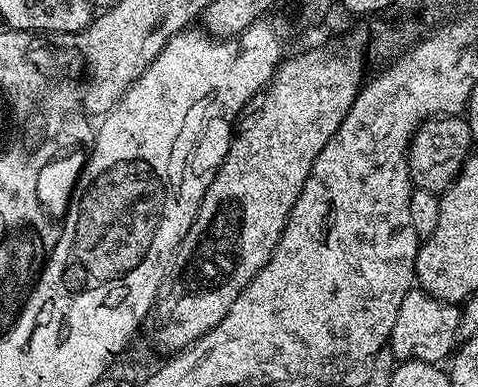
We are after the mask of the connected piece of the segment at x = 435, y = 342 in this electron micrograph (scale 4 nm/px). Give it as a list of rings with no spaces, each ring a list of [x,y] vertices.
[[[411,289],[396,313],[396,325],[392,325],[389,349],[398,361],[415,359],[421,363],[441,364],[441,359],[449,360],[459,342],[461,310],[453,303],[441,303],[424,290]]]

